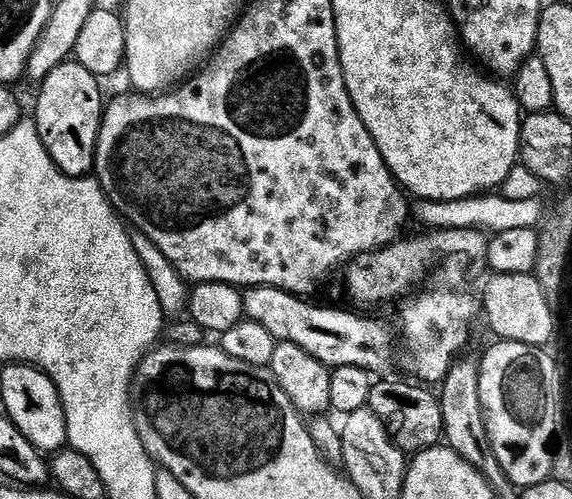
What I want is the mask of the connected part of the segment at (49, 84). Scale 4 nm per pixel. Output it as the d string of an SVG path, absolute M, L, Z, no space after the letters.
M65 61L55 67L39 84L34 122L42 137L42 145L50 153L54 165L72 179L93 174L96 165L96 142L100 132L100 118L104 116L105 100L100 100L101 80L77 61Z

